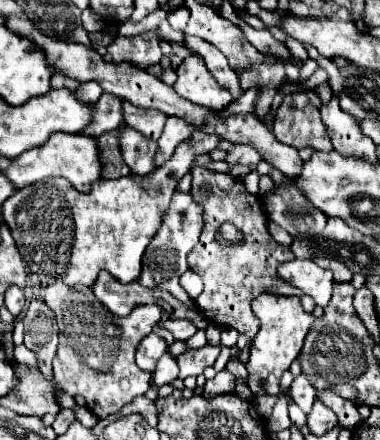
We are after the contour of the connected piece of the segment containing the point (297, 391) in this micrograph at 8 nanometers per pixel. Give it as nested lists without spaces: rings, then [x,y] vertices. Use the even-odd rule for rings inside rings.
[[[297,376],[293,380],[293,384],[291,384],[291,398],[305,414],[311,412],[311,406],[315,402],[315,392],[313,392],[313,386],[309,384],[309,380],[305,380],[305,376]]]

